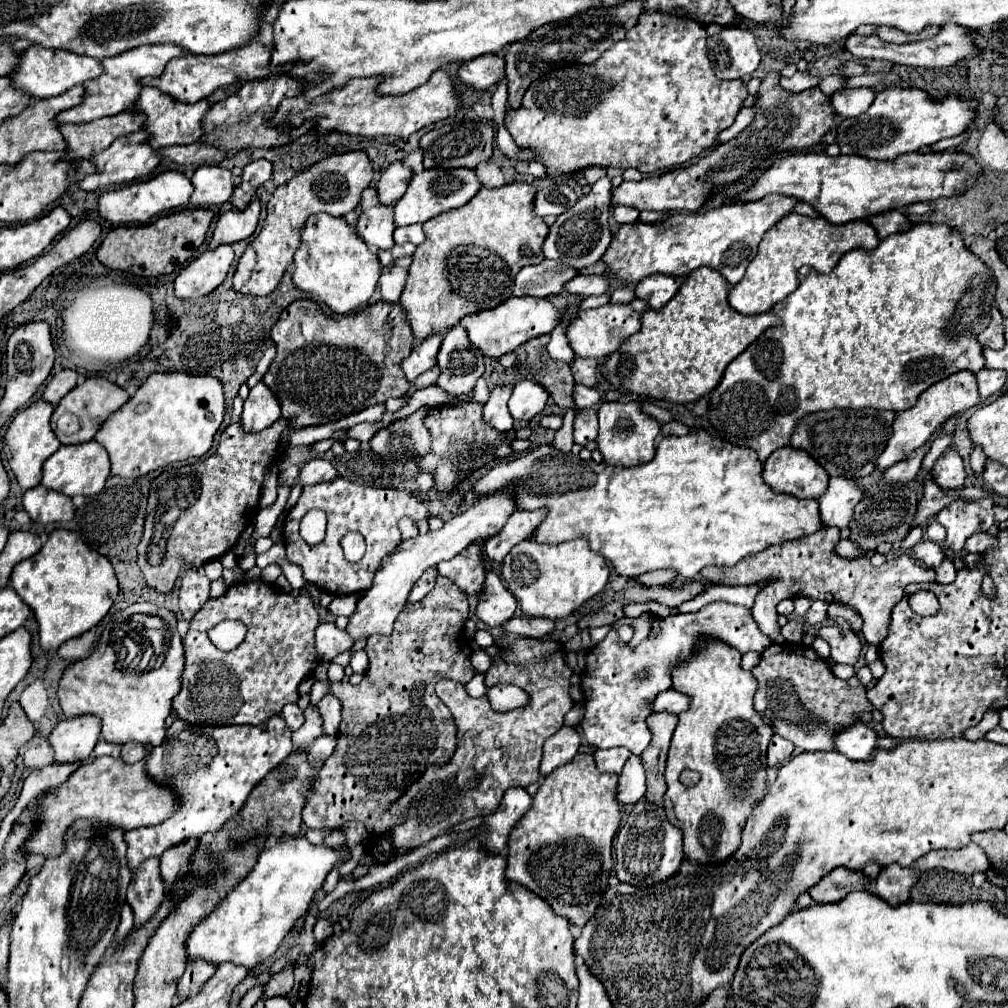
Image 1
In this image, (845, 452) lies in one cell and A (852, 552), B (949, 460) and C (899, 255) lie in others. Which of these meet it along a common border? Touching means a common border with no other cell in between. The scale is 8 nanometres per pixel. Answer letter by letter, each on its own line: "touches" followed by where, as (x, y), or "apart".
A: apart
B: apart
C: touches (838, 408)

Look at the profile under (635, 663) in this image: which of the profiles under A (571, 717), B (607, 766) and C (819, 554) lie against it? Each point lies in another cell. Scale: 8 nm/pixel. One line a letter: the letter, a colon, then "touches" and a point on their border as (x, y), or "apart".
A: touches (584, 714)
B: touches (614, 747)
C: touches (758, 625)

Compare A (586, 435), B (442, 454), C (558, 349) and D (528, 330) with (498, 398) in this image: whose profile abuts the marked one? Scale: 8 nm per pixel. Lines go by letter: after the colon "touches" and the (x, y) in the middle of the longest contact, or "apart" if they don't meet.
A: apart
B: touches (490, 424)
C: apart
D: apart

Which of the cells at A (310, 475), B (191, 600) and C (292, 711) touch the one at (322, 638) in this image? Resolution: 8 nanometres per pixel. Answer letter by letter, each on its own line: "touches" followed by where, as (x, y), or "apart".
A: apart
B: apart
C: apart

